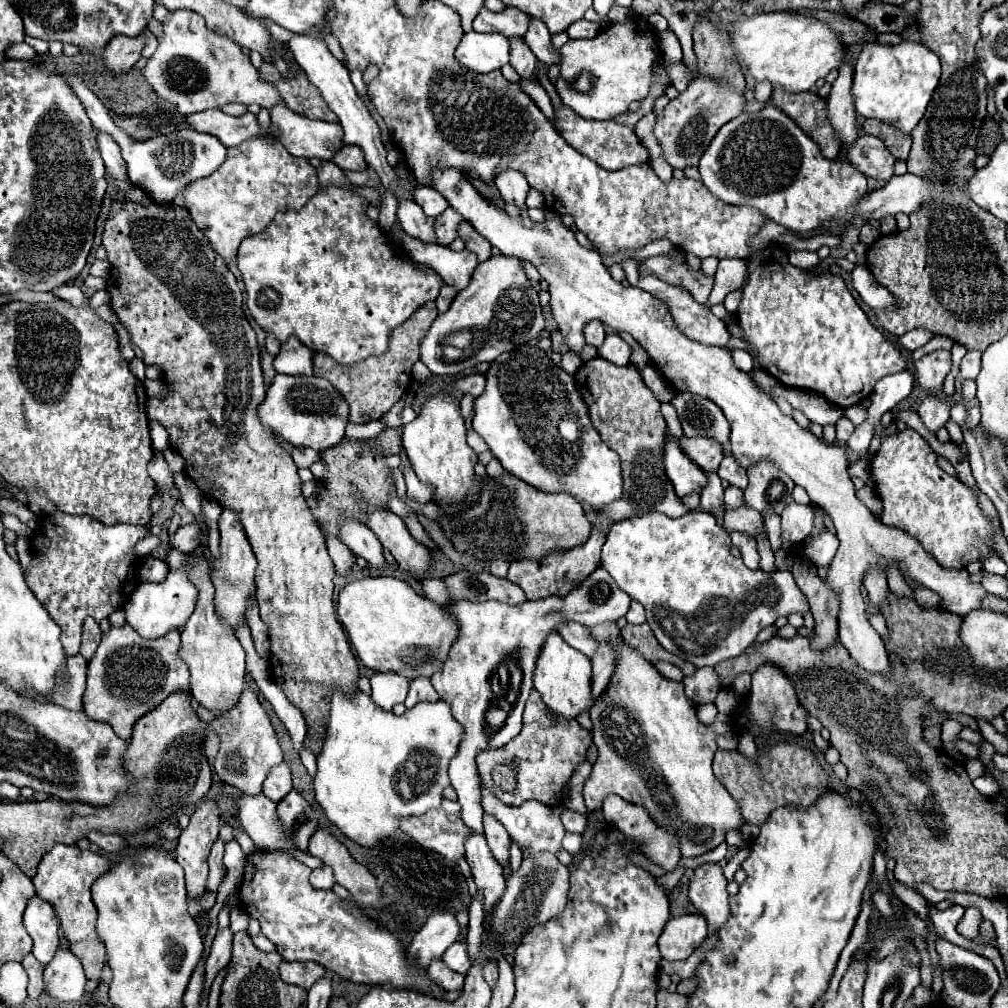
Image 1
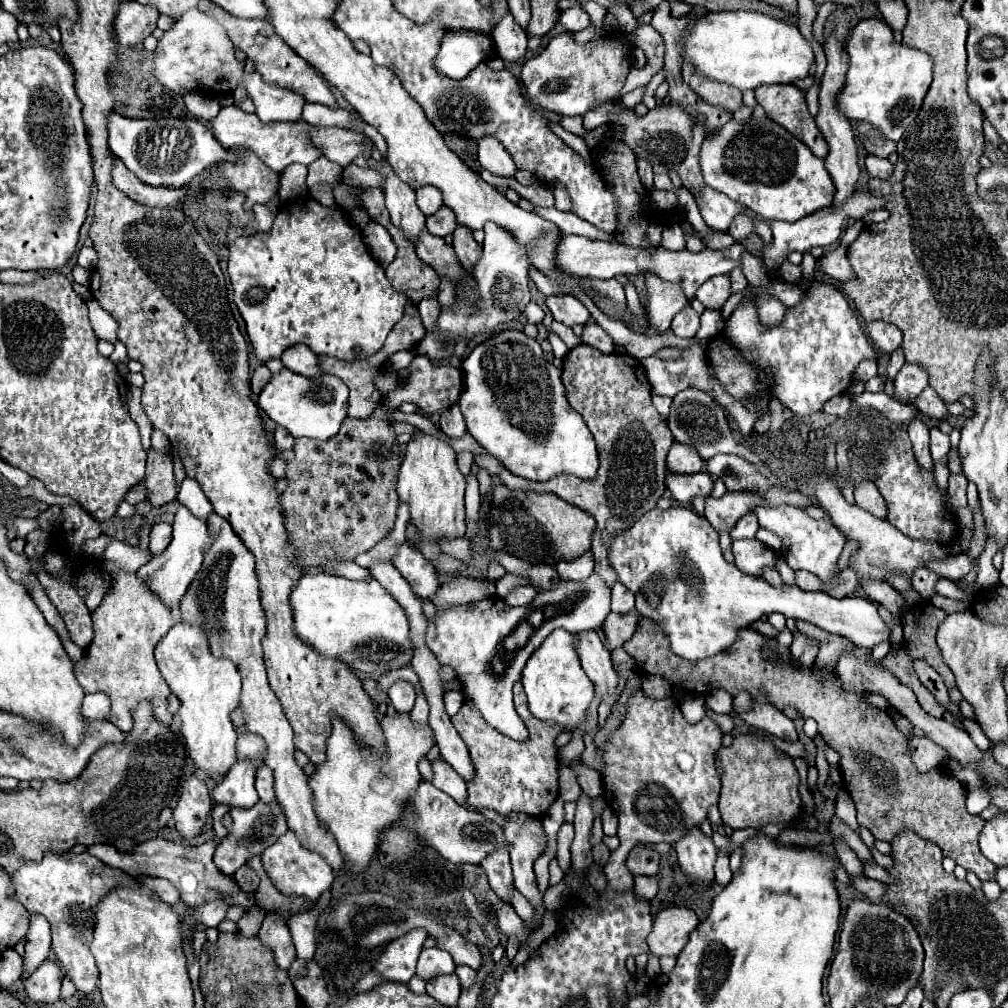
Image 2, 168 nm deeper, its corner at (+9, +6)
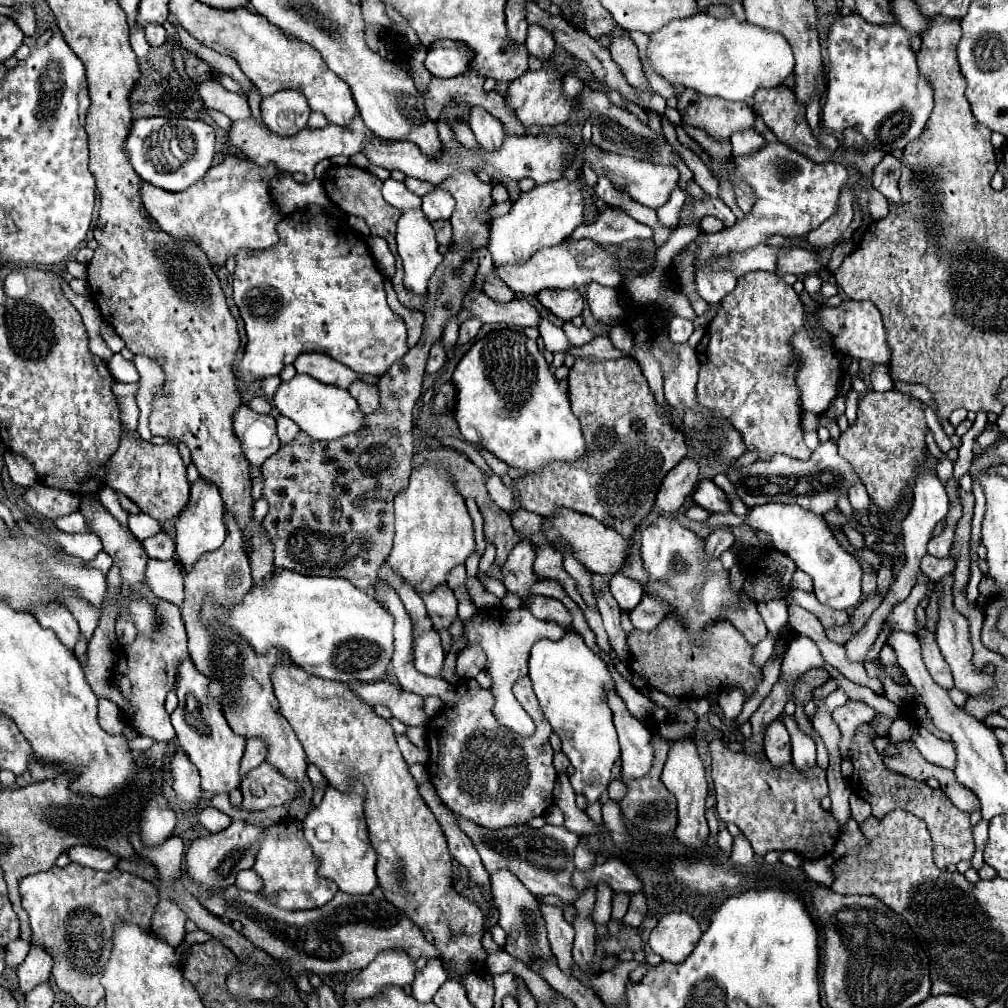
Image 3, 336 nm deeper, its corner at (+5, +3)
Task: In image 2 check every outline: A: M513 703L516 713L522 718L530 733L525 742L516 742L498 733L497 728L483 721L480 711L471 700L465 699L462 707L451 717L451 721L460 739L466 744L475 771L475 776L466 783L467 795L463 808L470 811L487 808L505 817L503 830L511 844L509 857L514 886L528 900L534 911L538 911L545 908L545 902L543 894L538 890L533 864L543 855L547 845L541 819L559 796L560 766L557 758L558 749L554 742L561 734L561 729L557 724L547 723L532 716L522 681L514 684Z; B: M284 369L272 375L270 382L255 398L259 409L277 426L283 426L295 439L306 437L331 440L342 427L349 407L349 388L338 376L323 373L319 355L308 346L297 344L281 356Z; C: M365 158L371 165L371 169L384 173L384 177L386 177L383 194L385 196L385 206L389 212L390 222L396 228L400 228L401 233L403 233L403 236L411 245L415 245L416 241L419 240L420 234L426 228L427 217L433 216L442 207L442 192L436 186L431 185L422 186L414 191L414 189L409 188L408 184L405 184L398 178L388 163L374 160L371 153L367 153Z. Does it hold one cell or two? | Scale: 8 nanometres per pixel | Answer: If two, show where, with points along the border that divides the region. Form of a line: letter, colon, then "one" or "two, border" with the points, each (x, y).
A: two, border (505, 817), (513, 812), (521, 812), (540, 819)
B: two, border (285, 367), (307, 377), (323, 374)
C: two, border (415, 191), (416, 204), (427, 216)

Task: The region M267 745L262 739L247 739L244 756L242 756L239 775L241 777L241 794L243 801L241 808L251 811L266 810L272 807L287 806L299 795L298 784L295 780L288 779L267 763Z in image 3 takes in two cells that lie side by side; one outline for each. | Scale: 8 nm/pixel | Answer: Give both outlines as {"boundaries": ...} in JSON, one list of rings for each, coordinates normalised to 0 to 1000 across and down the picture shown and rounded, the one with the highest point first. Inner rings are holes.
{"boundaries":[[[[245,733],[242,750],[240,750],[237,769],[239,774],[242,774],[243,770],[250,763],[257,761],[265,754],[265,739],[263,739],[260,733]]],[[[265,755],[250,763],[239,774],[239,802],[249,805],[285,800],[297,789],[296,778],[274,765]]]]}

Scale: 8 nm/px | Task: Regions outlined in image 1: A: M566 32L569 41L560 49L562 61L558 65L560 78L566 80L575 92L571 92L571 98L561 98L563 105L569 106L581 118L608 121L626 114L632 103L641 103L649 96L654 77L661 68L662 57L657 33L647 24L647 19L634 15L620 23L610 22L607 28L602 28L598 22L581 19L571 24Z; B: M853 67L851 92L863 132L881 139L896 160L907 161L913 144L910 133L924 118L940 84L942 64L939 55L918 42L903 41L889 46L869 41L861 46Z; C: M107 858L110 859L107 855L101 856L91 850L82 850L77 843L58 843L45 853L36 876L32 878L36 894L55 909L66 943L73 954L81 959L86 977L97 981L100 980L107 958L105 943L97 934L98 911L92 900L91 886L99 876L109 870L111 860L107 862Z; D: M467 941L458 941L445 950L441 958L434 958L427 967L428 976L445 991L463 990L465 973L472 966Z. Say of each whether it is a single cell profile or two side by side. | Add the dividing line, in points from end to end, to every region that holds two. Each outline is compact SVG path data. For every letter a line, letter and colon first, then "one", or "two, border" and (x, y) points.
A: two, border (602, 29), (593, 37), (569, 39)
B: two, border (861, 119), (880, 119), (909, 133)
C: one
D: two, border (441, 957), (451, 969), (464, 975)

